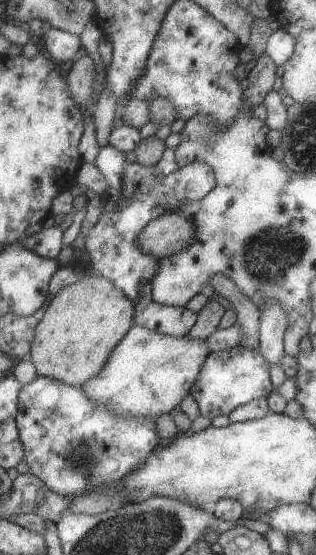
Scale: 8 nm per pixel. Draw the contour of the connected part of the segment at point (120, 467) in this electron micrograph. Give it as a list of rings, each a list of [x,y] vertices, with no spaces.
[[[37,375],[29,384],[24,384],[19,400],[17,424],[21,431],[22,443],[25,445],[25,461],[34,475],[59,494],[74,498],[87,493],[92,486],[113,484],[132,474],[138,466],[144,465],[145,457],[153,447],[160,445],[160,439],[154,430],[156,416],[147,418],[115,416],[108,408],[92,402],[85,395],[83,388],[48,376]]]

